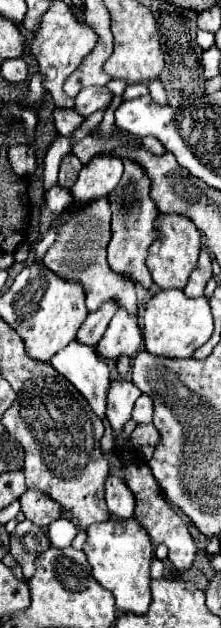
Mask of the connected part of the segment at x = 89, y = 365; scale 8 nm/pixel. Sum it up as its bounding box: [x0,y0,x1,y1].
[49,340,109,418]

